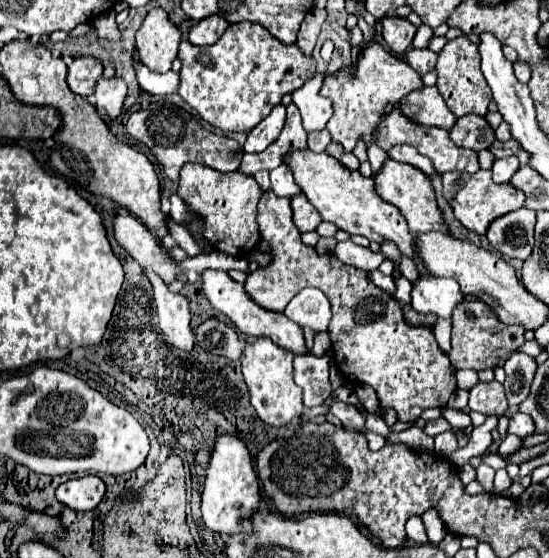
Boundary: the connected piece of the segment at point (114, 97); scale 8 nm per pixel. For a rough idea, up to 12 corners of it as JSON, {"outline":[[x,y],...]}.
{"outline":[[100,77],[96,107],[116,119],[122,113],[126,83]]}

